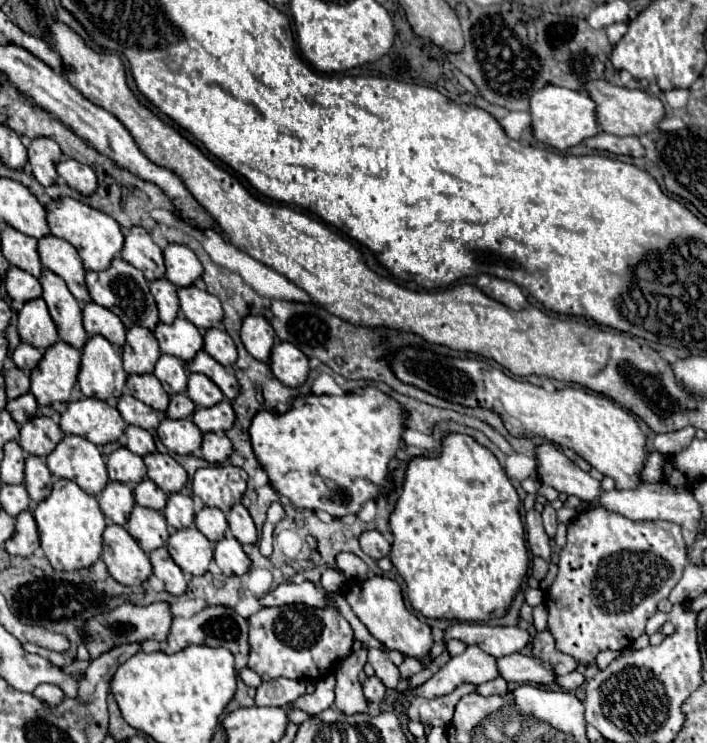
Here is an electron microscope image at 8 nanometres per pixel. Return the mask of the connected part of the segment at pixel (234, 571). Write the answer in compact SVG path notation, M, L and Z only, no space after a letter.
M225 535L221 541L215 543L213 555L215 563L225 575L243 575L251 565L249 557L241 549L241 543L231 535Z

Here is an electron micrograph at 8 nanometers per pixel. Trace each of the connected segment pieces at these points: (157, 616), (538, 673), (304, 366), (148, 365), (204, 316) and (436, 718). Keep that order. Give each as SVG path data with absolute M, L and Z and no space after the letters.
M159 601L159 603L151 603L147 607L139 607L139 605L121 605L109 613L99 613L95 615L93 619L89 619L85 623L85 633L87 633L87 649L91 653L91 659L99 657L101 653L117 647L117 645L123 645L123 643L143 643L145 639L157 639L157 641L165 641L167 635L169 635L169 629L171 629L171 621L173 621L173 615L171 615L171 605L165 603L165 601Z
M521 653L497 657L497 671L503 679L515 683L543 683L553 685L555 675L551 667L535 657L527 657Z
M275 343L275 347L271 349L271 357L269 357L269 367L273 371L273 375L289 385L289 387L299 387L305 383L307 375L309 375L309 359L305 353L301 353L295 345L291 343Z
M129 327L125 333L125 345L121 347L123 369L127 375L133 373L151 373L155 361L159 359L161 351L157 339L145 327Z
M191 285L191 287L179 287L177 289L177 297L179 297L179 305L183 315L199 329L211 329L211 327L223 327L221 319L223 319L223 309L221 303L215 295L211 295L209 291Z
M463 685L459 689L455 689L449 695L437 697L437 699L425 699L425 697L409 698L409 708L407 715L411 720L421 721L423 725L439 725L439 727L447 727L453 719L453 709L457 705L457 701L469 693L471 685Z

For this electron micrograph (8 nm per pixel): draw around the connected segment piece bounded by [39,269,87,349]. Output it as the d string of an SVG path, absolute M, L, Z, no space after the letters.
M49 269L41 271L39 283L43 287L43 299L49 307L49 315L53 319L53 323L57 325L59 339L81 349L87 339L87 333L81 323L79 301L71 295L65 281Z

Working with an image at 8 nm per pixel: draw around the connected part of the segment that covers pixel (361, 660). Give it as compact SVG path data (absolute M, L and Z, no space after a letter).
M359 649L359 651L353 651L347 659L339 661L339 665L337 665L335 707L345 715L371 711L371 707L367 705L367 699L361 691L361 683L357 679L357 675L365 663L367 663L367 651Z

